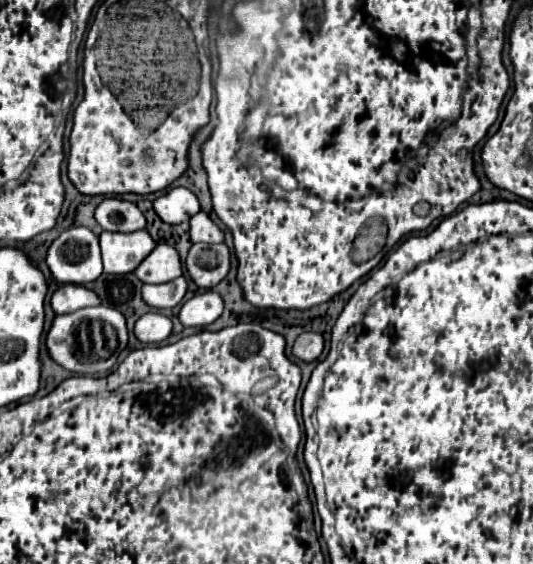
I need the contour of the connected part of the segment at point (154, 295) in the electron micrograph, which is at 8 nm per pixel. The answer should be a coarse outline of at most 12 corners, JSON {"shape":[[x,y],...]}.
{"shape":[[185,277],[165,285],[143,285],[143,299],[155,309],[179,305]]}

